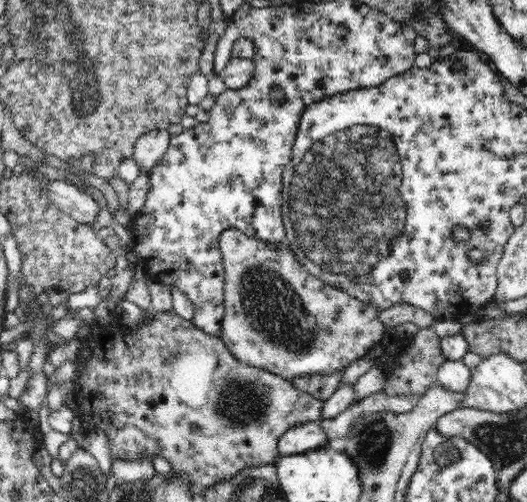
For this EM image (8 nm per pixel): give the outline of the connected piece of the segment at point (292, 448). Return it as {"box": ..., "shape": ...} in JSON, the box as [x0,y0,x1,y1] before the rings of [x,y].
{"box":[277,422,329,456],"shape":[[[318,422],[292,426],[278,438],[277,450],[280,456],[301,454],[328,444],[329,437]]]}

